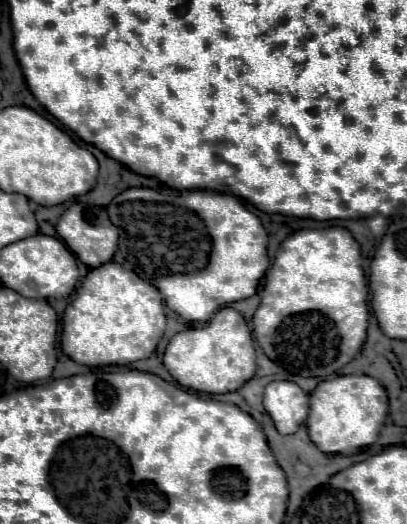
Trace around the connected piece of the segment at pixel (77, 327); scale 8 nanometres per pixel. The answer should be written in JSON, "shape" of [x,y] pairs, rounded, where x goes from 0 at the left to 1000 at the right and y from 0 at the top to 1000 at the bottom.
{"shape":[[[260,500],[216,519],[187,569],[157,595],[152,668],[192,695],[270,698],[369,683],[403,637],[408,599],[398,561],[339,523],[285,500]]]}

